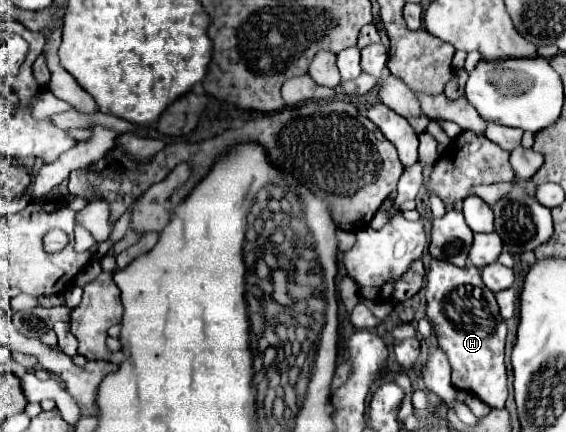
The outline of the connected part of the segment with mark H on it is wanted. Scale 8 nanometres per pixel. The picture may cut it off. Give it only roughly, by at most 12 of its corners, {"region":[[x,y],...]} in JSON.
{"region":[[431,260],[427,318],[453,386],[507,400],[507,324],[473,264]]}

